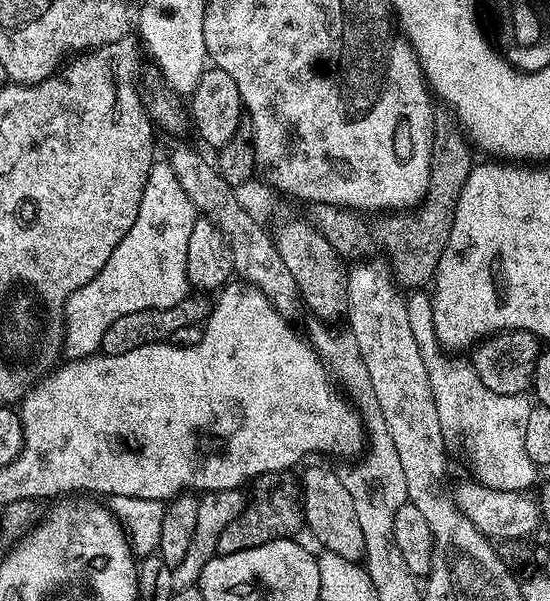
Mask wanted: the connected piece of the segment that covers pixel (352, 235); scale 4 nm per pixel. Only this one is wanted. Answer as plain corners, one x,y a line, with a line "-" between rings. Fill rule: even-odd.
437,114
434,119
430,185
419,205
411,209
392,209
387,213
369,213
329,203
313,203
310,207
312,226
334,241
340,256
349,257
348,255
354,254
355,251
362,250
364,243
368,247
381,247
388,254
387,262
399,286
404,289
418,289
435,280
438,261
446,249
446,241
450,241
456,202
474,166
474,147
469,136
460,119
448,115

